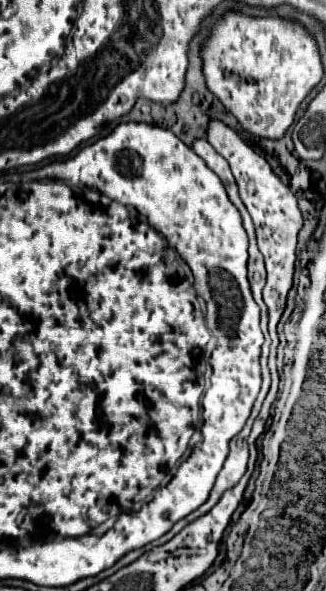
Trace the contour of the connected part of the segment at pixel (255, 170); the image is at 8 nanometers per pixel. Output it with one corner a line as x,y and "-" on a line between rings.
210,119
208,127
206,127
206,139
210,145
214,145
214,149
226,157
226,161
230,163
232,175
238,183
240,189
240,199
244,203
244,207
248,209
254,227
256,227
256,237
258,237
258,249
264,255
264,263
266,263
266,271
268,271
268,281
264,287
264,303
268,305
268,315
270,315
270,337
272,337
272,345
270,345
270,359
268,359
268,367
272,373
272,385
270,391
262,403
260,415
256,417
254,425
252,425
252,433
250,433
250,443
254,445
254,441
262,435
264,431
264,423
268,419
272,401
276,399
278,393
278,371
276,371
276,347
278,347
278,335
276,335
276,325
280,321
280,315
284,313
286,307
286,297
288,291
292,289
292,277
294,277
294,263
296,263
296,245
298,245
298,231
304,225
298,201
294,197
294,193
290,191
288,185
284,185
280,181
280,177
272,171
272,167
268,165
268,161
258,155
248,143
244,143
236,131
232,131
228,125
224,125
220,119

